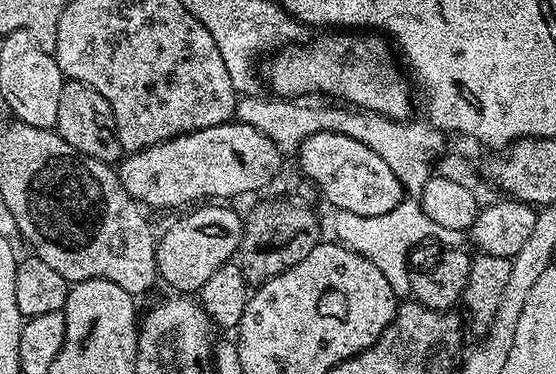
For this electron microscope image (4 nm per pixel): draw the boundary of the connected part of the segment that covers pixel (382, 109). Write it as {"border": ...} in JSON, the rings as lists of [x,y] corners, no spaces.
{"border":[[[324,33],[321,35],[324,35],[321,39],[313,38],[303,45],[292,45],[273,54],[277,55],[268,63],[268,83],[272,86],[273,96],[308,97],[304,95],[310,94],[311,91],[321,91],[324,95],[337,95],[340,98],[337,100],[373,115],[384,115],[388,119],[401,121],[409,118],[408,106],[412,103],[411,97],[408,96],[409,80],[389,40],[383,34]]]}

